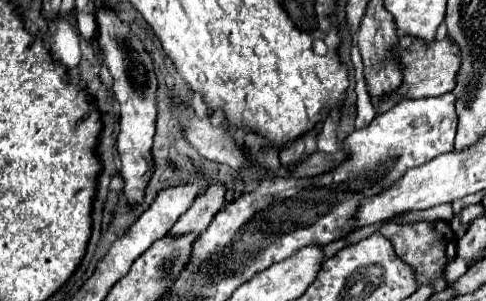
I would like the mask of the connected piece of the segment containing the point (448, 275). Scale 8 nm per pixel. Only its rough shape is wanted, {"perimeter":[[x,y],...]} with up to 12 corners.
{"perimeter":[[457,255],[443,271],[443,279],[451,285],[465,271],[467,263]]}

